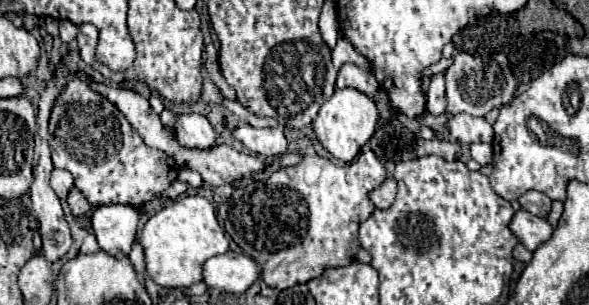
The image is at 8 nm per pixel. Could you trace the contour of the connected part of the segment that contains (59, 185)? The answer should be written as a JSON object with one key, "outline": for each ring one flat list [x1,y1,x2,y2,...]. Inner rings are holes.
{"outline":[[54,169,54,171,52,171,52,179,50,179,50,185,52,185,54,193,56,193,56,195,58,195,62,201,66,201,66,197,68,197,70,189,74,187,74,179,72,179,72,175,70,175,68,171,60,171,60,169]]}

